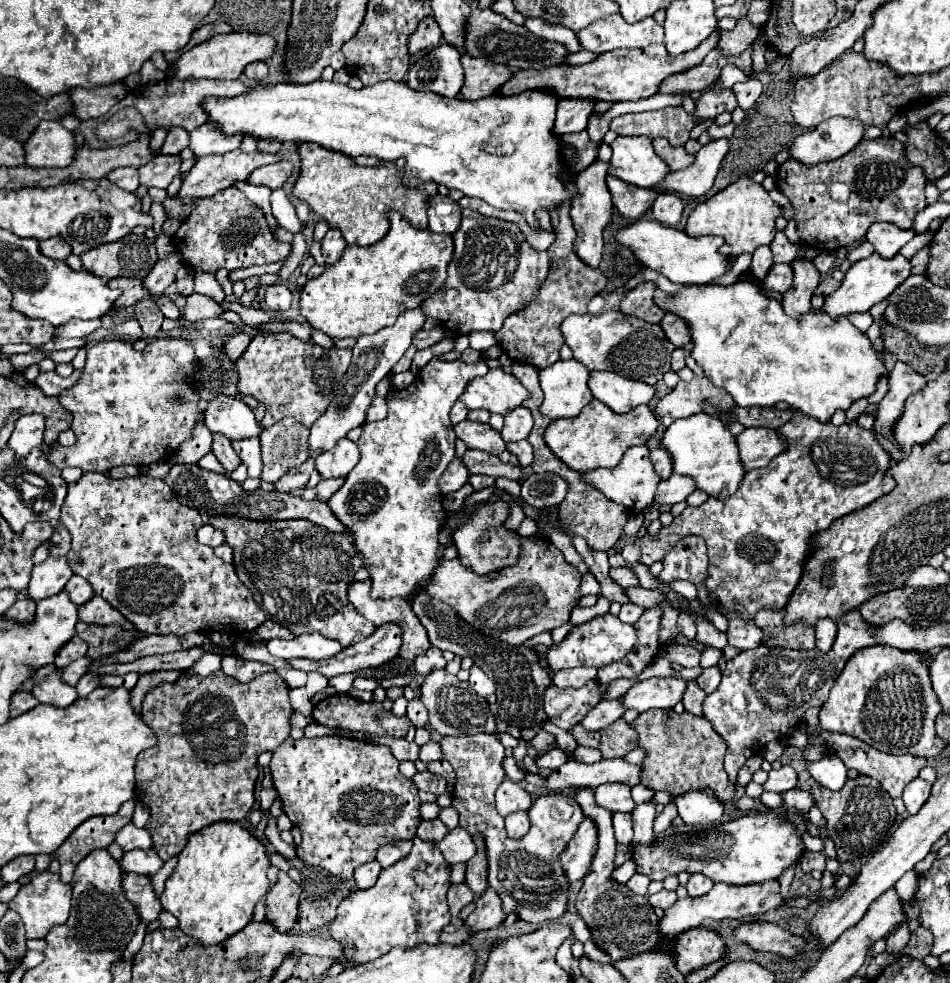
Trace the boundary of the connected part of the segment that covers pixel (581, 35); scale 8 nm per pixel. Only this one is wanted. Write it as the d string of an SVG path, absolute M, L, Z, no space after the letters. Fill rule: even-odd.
M612 14L586 26L576 36L584 50L602 54L616 48L646 48L650 44L660 44L664 40L664 28L654 18L628 24L620 14Z

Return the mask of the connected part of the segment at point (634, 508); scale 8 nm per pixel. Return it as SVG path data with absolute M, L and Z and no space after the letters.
M646 446L630 448L616 468L610 468L610 470L608 468L596 468L590 472L582 472L582 480L586 480L586 484L598 488L598 492L602 492L608 500L622 504L632 514L638 514L652 504L652 498L656 494L656 486L660 482L654 468L652 468L652 462L648 460L648 448Z

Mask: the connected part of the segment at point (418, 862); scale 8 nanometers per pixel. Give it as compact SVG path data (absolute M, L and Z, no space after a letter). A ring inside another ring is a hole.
M414 838L408 858L382 870L372 888L354 890L340 902L338 914L328 926L328 932L332 940L346 944L346 952L356 952L356 956L346 956L346 960L354 960L356 964L380 958L394 946L412 948L422 942L436 944L442 928L450 922L446 904L448 886L448 864L442 854L432 848L430 842Z

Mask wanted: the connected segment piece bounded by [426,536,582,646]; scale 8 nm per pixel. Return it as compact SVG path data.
M518 536L518 540L522 540L518 564L502 568L502 572L494 572L494 576L474 576L456 556L444 560L426 586L428 596L436 596L436 600L454 608L462 622L478 628L484 636L512 646L520 646L540 632L552 632L554 628L568 624L570 612L582 598L582 574L576 566L566 562L564 554L550 544L548 538Z

